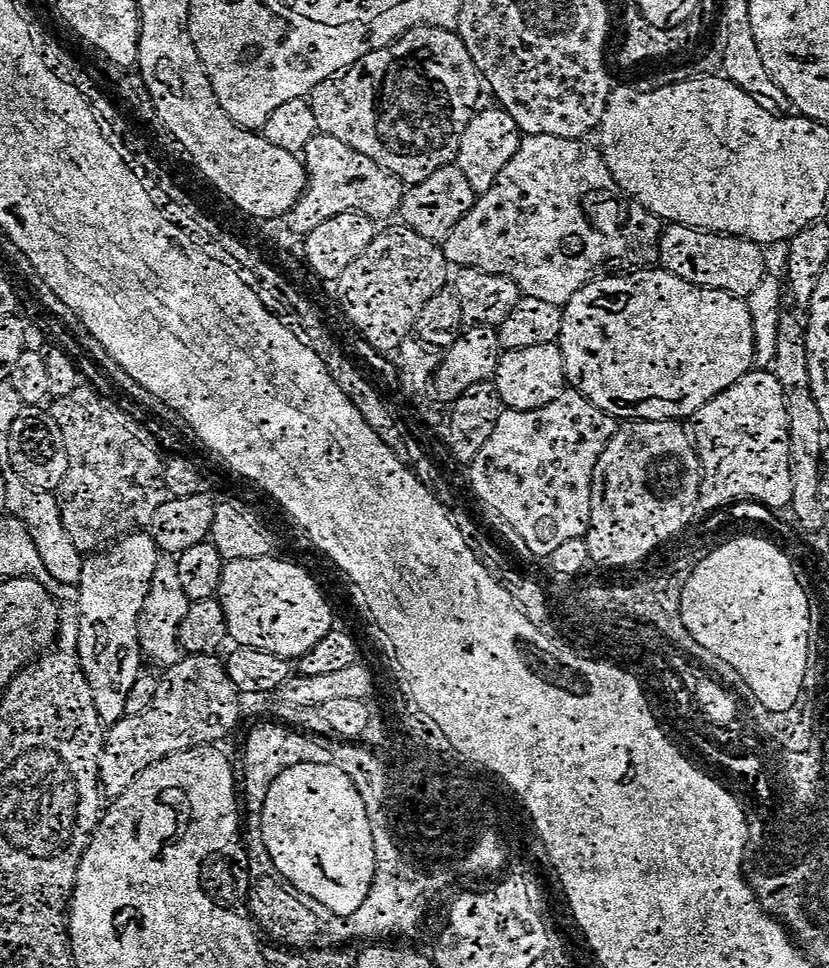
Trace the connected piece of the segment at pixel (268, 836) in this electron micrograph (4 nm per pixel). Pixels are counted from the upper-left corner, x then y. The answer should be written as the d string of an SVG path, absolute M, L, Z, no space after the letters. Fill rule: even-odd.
M339 763L291 766L270 786L262 835L278 874L294 882L300 896L322 902L336 916L355 917L374 882L374 834L366 804Z

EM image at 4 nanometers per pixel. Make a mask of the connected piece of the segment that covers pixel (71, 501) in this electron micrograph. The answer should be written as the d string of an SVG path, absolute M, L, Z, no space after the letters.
M79 390L69 397L55 398L50 411L58 426L62 426L73 458L68 477L58 489L58 499L62 522L74 546L83 554L99 554L126 536L151 529L170 499L166 456L160 453L155 438L130 413L123 412L112 400L103 400L96 392Z

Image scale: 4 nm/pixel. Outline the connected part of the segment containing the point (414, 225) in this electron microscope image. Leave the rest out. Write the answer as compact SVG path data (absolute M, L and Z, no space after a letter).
M457 163L448 164L442 170L430 174L426 182L413 184L405 191L404 201L398 213L403 227L414 230L414 234L422 234L430 242L443 245L445 240L454 234L454 228L470 214L470 210L475 206L478 193L474 186L470 184L466 174L462 174L460 165Z

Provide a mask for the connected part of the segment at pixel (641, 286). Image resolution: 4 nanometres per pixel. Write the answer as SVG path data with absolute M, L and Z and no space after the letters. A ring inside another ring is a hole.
M659 266L632 270L627 274L608 275L587 284L582 290L578 290L578 294L574 294L570 298L570 302L563 305L564 321L562 322L562 334L558 341L559 348L564 355L567 383L581 396L594 402L594 406L598 406L606 414L616 417L620 422L629 420L679 420L684 422L687 421L687 416L688 419L695 417L696 412L702 410L702 406L706 406L718 394L722 394L730 386L734 386L747 372L753 371L754 365L757 363L755 326L751 318L751 311L748 309L747 299L722 290L699 288L674 274L665 272Z

